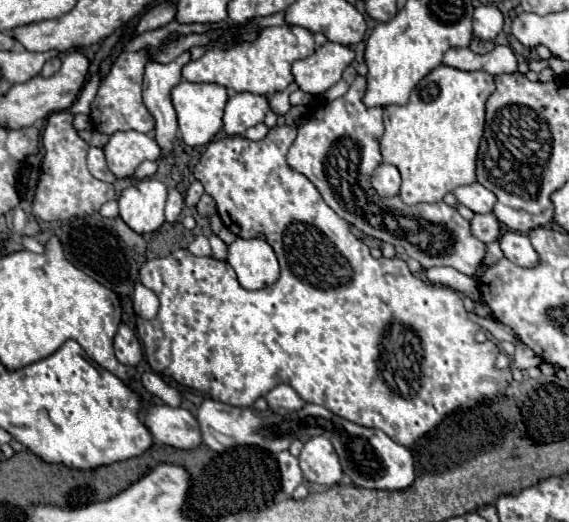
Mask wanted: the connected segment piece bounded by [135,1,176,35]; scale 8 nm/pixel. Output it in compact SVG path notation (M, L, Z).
M166 1L149 11L139 21L135 29L136 35L140 35L147 30L160 28L175 20L176 4L171 1Z

